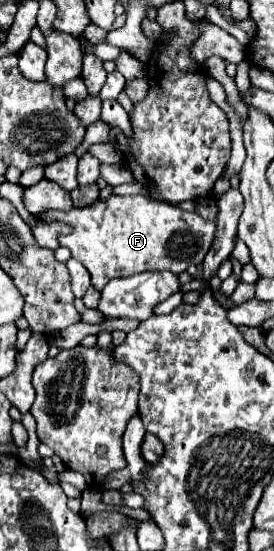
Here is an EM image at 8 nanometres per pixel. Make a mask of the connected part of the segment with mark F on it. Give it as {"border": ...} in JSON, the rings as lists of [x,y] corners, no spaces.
{"border":[[[110,196],[108,200],[98,200],[86,208],[72,208],[68,212],[44,214],[44,220],[62,220],[68,222],[74,230],[68,236],[60,236],[60,246],[70,248],[72,258],[76,258],[92,276],[92,286],[102,290],[108,280],[140,274],[146,270],[168,270],[174,274],[184,272],[188,266],[200,266],[208,250],[212,248],[216,226],[212,220],[204,220],[196,212],[186,212],[178,206],[156,202],[148,196]]]}

